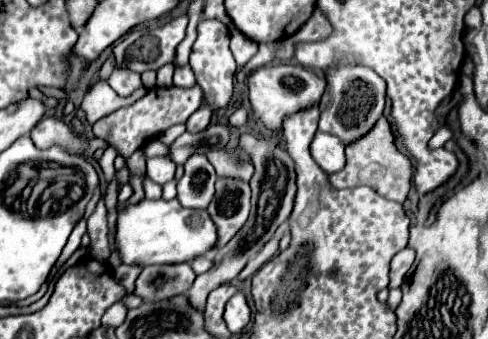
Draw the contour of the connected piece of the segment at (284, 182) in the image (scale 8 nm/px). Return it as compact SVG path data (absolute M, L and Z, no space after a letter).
M242 135L240 137L240 149L248 155L248 159L252 161L256 173L250 181L252 187L252 211L248 221L244 223L244 227L232 237L232 241L228 241L222 249L216 251L214 255L214 263L212 267L198 275L194 285L188 291L188 303L192 303L192 307L196 307L196 311L204 311L206 305L206 297L210 291L214 291L216 287L232 281L238 277L238 273L246 267L246 263L258 255L258 251L264 247L264 243L268 243L268 239L272 239L272 235L276 233L276 229L288 221L290 213L292 213L292 201L296 195L296 171L292 165L290 155L276 147L276 141L266 141L266 139L256 139L252 135Z

